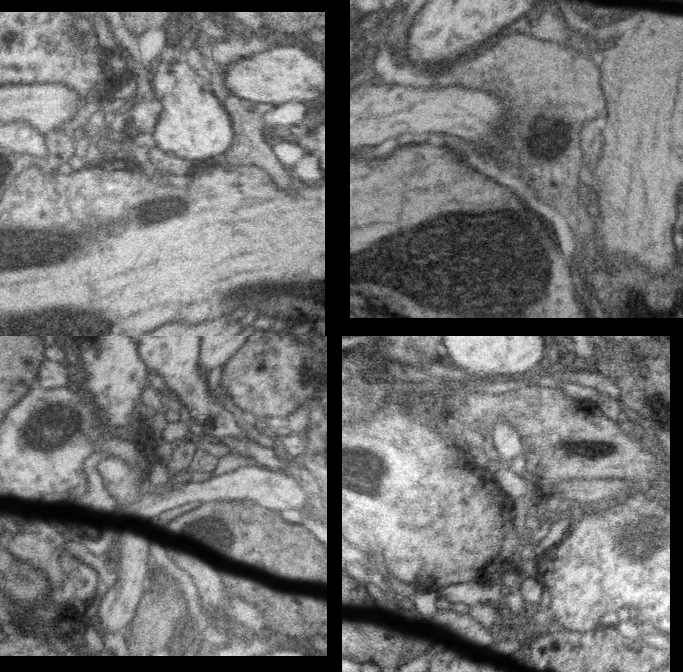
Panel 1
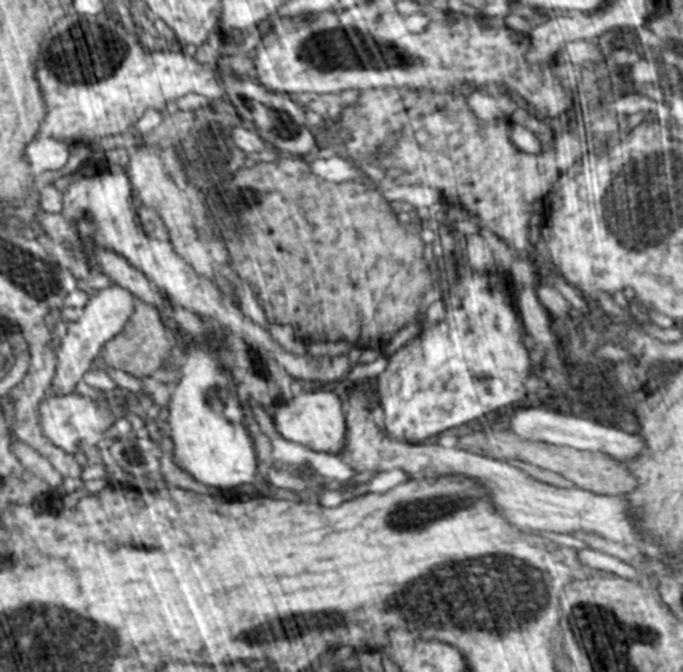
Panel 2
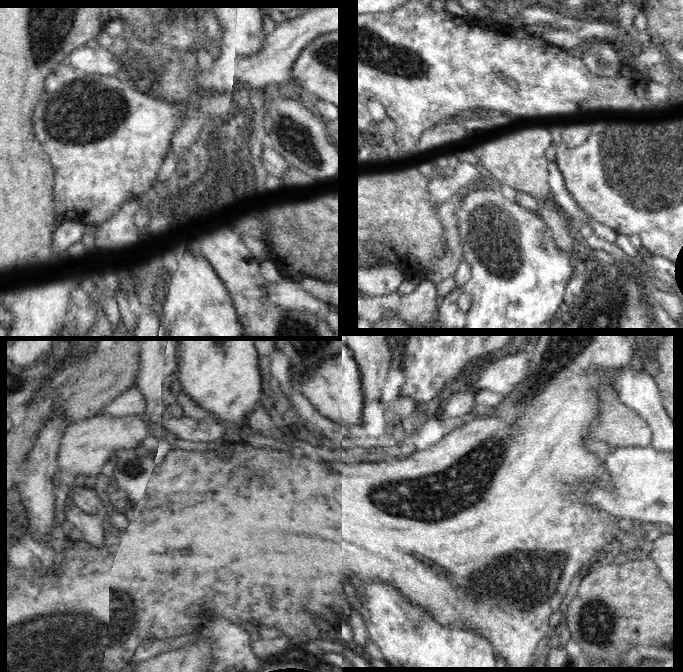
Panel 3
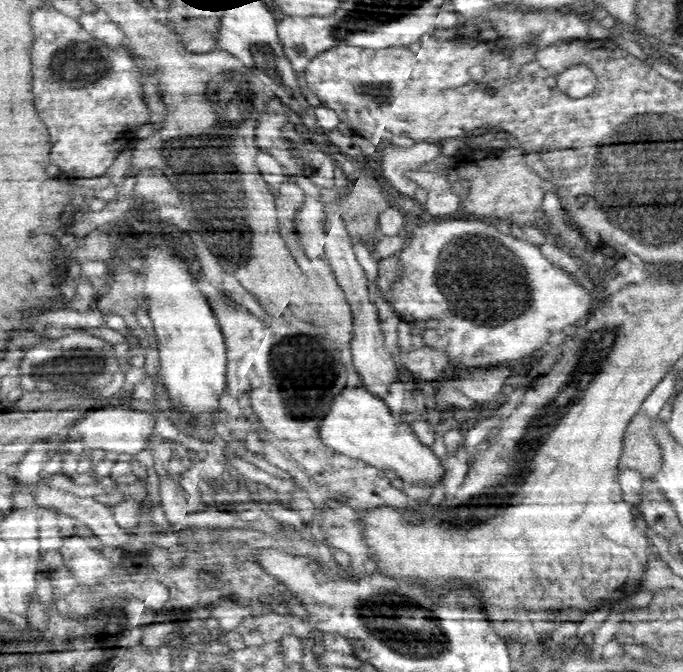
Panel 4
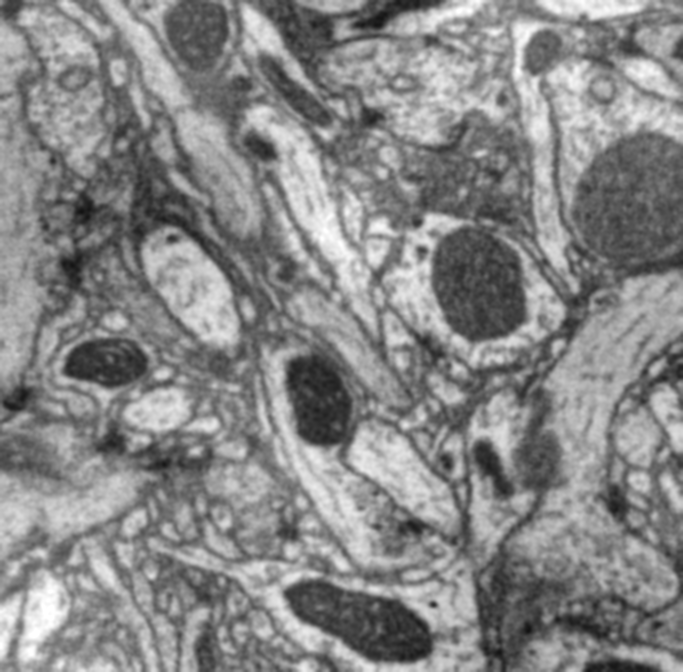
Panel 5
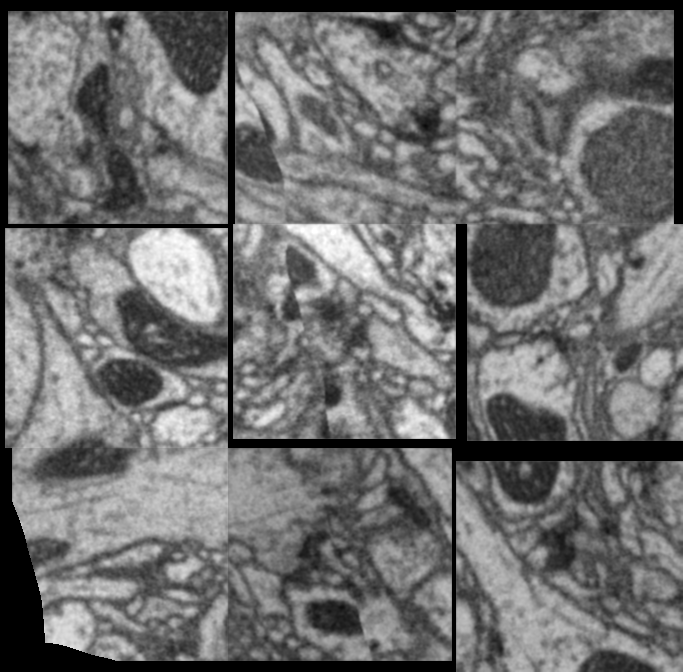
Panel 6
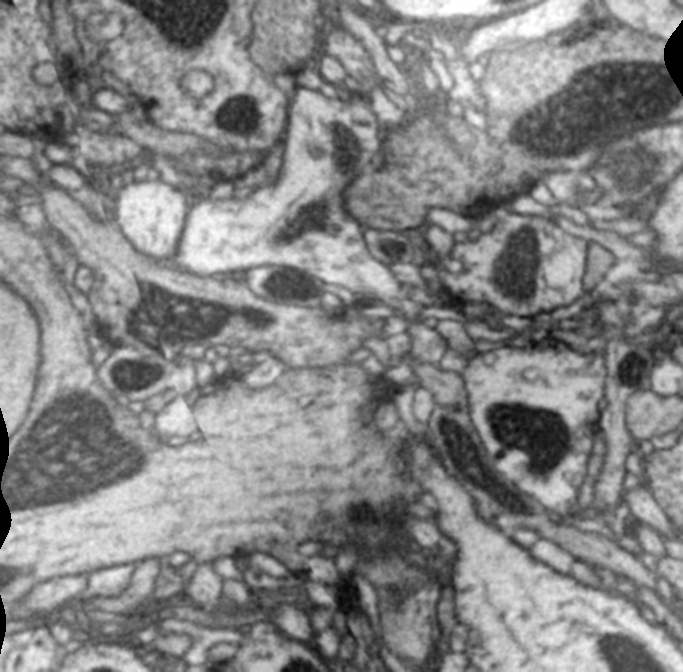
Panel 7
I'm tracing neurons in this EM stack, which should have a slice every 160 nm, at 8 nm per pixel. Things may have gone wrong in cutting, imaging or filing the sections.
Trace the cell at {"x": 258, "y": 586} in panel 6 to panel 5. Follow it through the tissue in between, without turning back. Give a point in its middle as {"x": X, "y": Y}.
{"x": 215, "y": 541}

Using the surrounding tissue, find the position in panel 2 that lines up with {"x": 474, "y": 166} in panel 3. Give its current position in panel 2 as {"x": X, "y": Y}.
{"x": 458, "y": 210}

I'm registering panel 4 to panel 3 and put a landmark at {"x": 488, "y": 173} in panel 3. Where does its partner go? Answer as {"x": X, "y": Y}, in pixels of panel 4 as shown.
{"x": 471, "y": 219}

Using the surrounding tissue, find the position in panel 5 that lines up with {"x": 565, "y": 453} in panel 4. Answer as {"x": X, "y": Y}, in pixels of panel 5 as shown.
{"x": 555, "y": 457}

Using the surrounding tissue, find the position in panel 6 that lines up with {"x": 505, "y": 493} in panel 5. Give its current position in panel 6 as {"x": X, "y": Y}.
{"x": 505, "y": 483}

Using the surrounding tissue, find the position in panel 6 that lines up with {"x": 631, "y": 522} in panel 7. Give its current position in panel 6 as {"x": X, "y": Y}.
{"x": 617, "y": 537}

